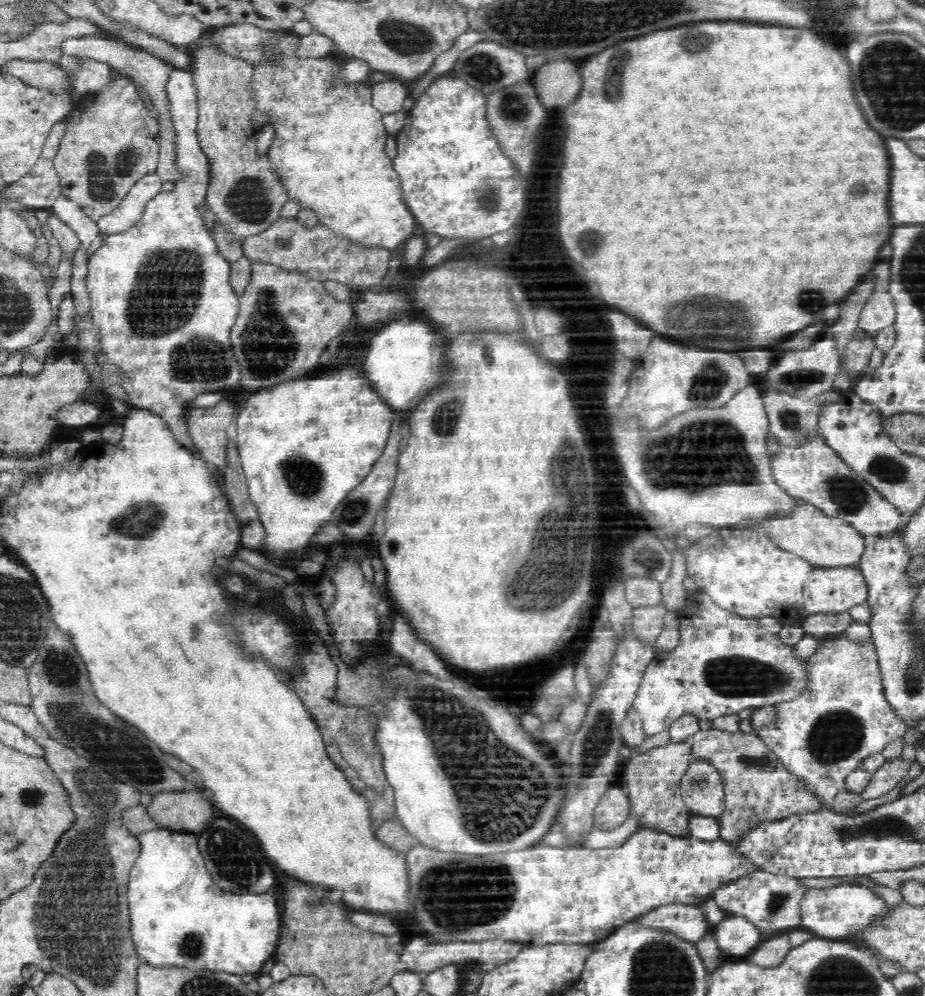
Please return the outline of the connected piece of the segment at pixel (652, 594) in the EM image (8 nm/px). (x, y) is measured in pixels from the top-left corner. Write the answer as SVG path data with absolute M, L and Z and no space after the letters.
M631 578L623 580L625 599L632 610L650 608L663 604L661 582L648 578Z

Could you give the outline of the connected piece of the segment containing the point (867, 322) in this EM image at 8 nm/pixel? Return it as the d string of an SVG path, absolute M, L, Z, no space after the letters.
M874 291L858 316L858 328L874 336L881 328L895 324L895 306L889 291Z

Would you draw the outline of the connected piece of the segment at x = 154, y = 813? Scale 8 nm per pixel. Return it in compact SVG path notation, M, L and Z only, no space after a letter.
M198 790L166 791L151 800L147 813L159 828L196 835L216 819L212 806Z

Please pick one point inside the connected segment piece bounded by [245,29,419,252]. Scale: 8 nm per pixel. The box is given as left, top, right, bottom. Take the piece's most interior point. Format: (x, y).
(328, 153)

